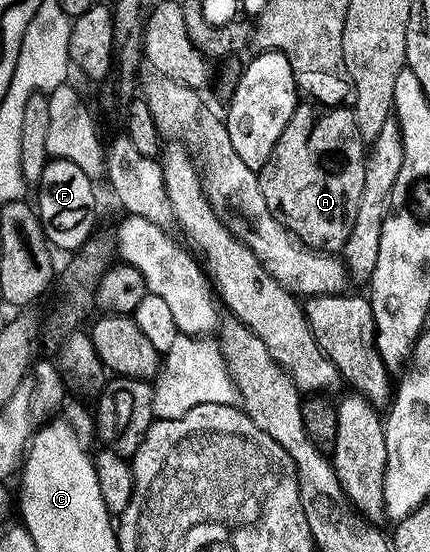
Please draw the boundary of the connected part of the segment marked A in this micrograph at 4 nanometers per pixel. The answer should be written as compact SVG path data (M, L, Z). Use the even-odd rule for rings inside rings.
M323 104L297 105L290 116L270 160L258 172L260 190L265 197L266 207L298 243L303 243L315 251L343 251L354 224L358 210L359 197L362 195L363 181L366 178L366 144L361 141L356 117L347 105L325 106Z

